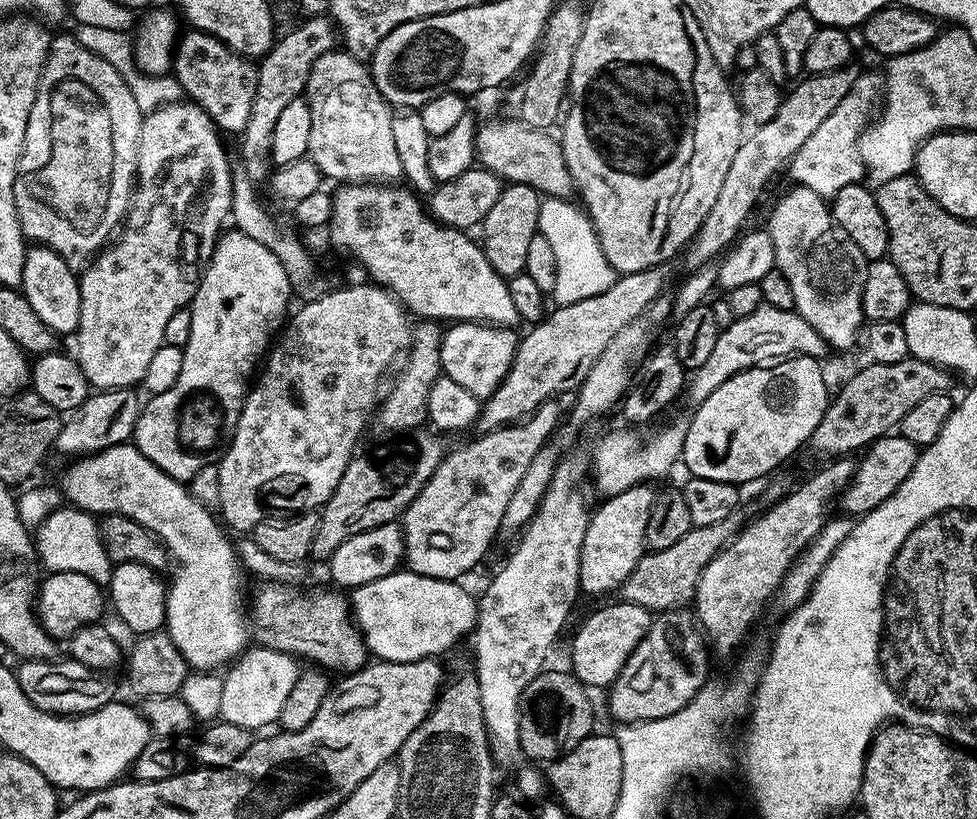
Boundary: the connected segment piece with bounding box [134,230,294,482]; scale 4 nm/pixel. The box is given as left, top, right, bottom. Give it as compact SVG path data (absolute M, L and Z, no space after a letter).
M235 230L221 235L220 240L216 243L214 254L212 255L211 260L208 261L208 267L204 269L201 275L200 285L196 287L196 292L192 296L192 302L190 305L192 309L190 338L186 342L186 346L183 348L184 357L182 358L182 370L179 371L174 386L166 390L165 393L153 395L151 399L149 399L149 404L147 401L147 403L143 405L140 417L136 423L136 430L134 433L134 443L136 448L145 456L145 458L147 458L147 460L154 462L154 466L158 466L166 474L170 474L178 481L187 482L190 478L194 478L194 474L198 474L198 470L202 470L202 466L213 463L213 461L221 455L222 449L227 445L228 441L232 439L234 430L238 426L238 418L242 414L244 397L248 395L250 381L253 379L258 365L265 359L266 353L269 351L274 337L281 331L282 325L285 323L286 317L289 315L288 295L293 295L293 292L294 289L288 282L288 275L282 266L282 262L278 262L276 255L274 255L266 246L254 242L254 238L246 238L246 234L242 234Z

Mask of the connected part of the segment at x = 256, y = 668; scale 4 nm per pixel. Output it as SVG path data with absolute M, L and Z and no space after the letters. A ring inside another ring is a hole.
M259 646L247 649L225 673L219 719L251 732L274 724L300 673L297 659L287 652Z

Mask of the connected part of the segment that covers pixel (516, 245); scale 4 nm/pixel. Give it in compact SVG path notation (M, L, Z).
M508 184L501 187L498 202L490 206L486 218L482 222L484 228L484 240L482 247L490 266L500 276L511 278L524 271L526 266L526 250L530 242L538 235L540 223L540 193L535 192L528 184Z

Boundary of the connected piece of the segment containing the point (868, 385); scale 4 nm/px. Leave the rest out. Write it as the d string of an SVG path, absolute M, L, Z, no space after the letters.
M911 358L890 366L871 362L865 365L841 386L837 396L835 393L829 399L826 414L822 414L822 422L818 422L814 434L808 439L807 451L812 451L816 456L828 456L824 458L844 458L852 454L848 452L859 453L880 436L889 435L900 420L906 418L907 412L922 402L922 398L948 392L954 381L949 369Z

